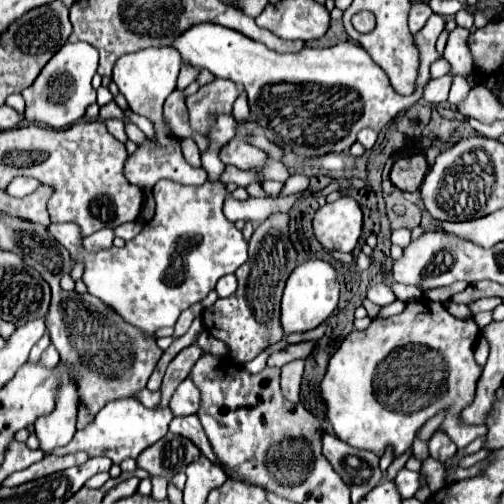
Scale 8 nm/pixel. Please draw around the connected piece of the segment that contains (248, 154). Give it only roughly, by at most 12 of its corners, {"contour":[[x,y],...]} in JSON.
{"contour":[[238,124],[238,134],[222,150],[220,160],[240,170],[262,166],[266,152],[242,138],[256,128]]}

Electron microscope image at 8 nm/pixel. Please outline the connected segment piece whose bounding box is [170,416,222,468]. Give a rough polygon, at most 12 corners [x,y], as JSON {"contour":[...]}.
{"contour":[[198,416],[174,418],[170,430],[192,440],[212,464],[220,460],[200,428]]}

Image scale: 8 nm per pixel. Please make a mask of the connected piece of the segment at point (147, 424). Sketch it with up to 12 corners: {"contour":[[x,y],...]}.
{"contour":[[136,398],[96,414],[64,456],[86,452],[119,465],[166,436],[170,408],[148,410]]}

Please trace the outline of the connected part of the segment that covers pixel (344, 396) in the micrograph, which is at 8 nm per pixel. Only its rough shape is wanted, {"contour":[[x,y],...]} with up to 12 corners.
{"contour":[[428,298],[350,332],[320,396],[336,436],[398,458],[464,450],[480,330]]}

